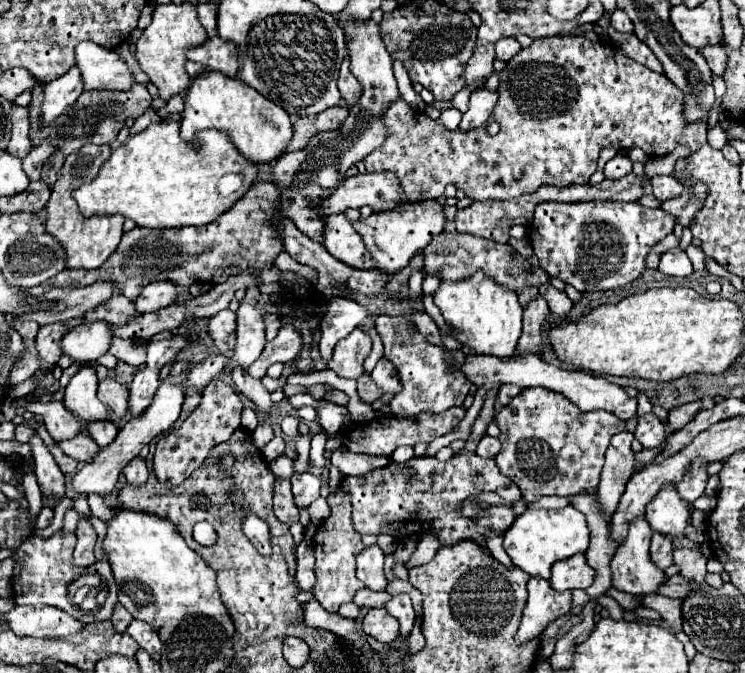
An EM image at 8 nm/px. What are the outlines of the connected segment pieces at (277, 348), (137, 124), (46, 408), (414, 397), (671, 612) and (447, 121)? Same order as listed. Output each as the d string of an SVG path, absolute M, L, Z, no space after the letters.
M282 327L270 343L266 343L262 355L248 367L248 373L256 379L262 379L266 375L266 369L272 363L286 363L298 355L298 347L302 345L302 339L294 327Z
M148 109L146 113L142 113L136 121L134 121L134 125L130 127L130 133L138 133L138 131L144 131L148 125L152 125L152 123L160 123L162 119L158 117L158 113L154 111L154 109Z
M36 401L30 403L30 411L44 417L44 425L48 433L54 437L54 441L70 439L82 429L80 421L62 405L62 401L48 401L48 403Z
M380 315L376 319L376 331L384 343L384 359L396 367L402 383L402 391L396 393L388 403L388 409L394 417L414 417L424 411L442 413L454 405L464 403L472 383L460 369L466 361L466 353L462 349L448 351L446 347L428 343L416 325L404 315Z
M644 595L642 599L642 605L648 607L648 609L654 609L660 613L662 621L674 629L674 631L682 631L682 613L680 613L680 603L682 599L670 599L670 597L664 597L664 595Z
M444 109L442 111L442 115L440 115L440 123L448 129L448 131L454 131L456 127L458 127L458 123L460 123L460 117L462 117L462 113L458 111L458 109Z

